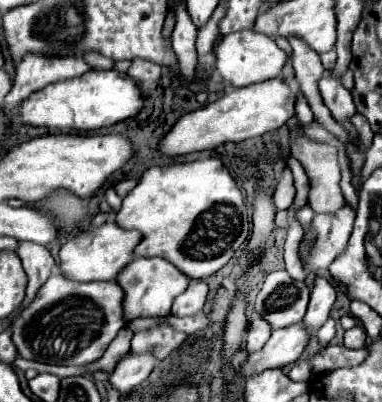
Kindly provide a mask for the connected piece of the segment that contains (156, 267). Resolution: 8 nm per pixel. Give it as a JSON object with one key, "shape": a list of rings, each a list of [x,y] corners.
{"shape":[[[135,258],[117,274],[117,284],[121,284],[125,292],[125,300],[123,300],[125,322],[131,322],[135,318],[167,316],[171,310],[173,298],[185,292],[189,278],[163,258]]]}

